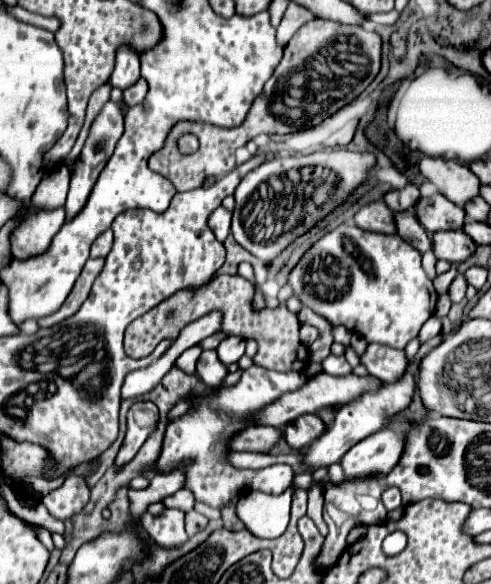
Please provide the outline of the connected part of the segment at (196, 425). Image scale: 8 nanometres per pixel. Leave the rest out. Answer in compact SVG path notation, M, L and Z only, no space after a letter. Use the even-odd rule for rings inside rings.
M250 366L242 372L242 378L232 388L222 388L214 396L200 398L192 412L180 416L178 420L170 422L162 446L162 454L156 460L160 468L174 470L186 458L192 458L192 466L186 468L186 488L190 488L198 502L206 502L212 508L222 508L230 502L230 498L244 490L260 490L266 494L280 494L284 492L294 478L294 470L286 464L274 464L266 470L236 470L226 462L226 442L240 430L246 428L242 422L248 414L262 410L264 406L278 400L282 394L298 390L304 386L308 378L300 372L276 372L264 370L258 366ZM220 410L220 412L218 412Z

